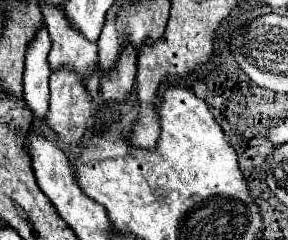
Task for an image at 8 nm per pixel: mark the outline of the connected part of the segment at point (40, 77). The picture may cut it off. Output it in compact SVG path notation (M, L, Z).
M41 27L33 41L29 41L25 53L25 75L23 75L23 97L35 117L43 119L49 107L49 63L47 55L51 51L51 37L45 27Z

